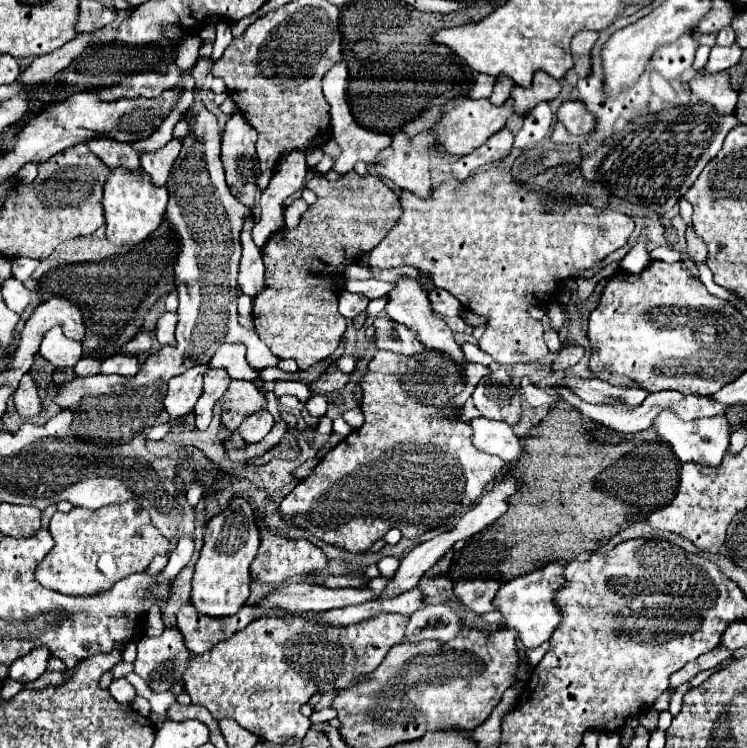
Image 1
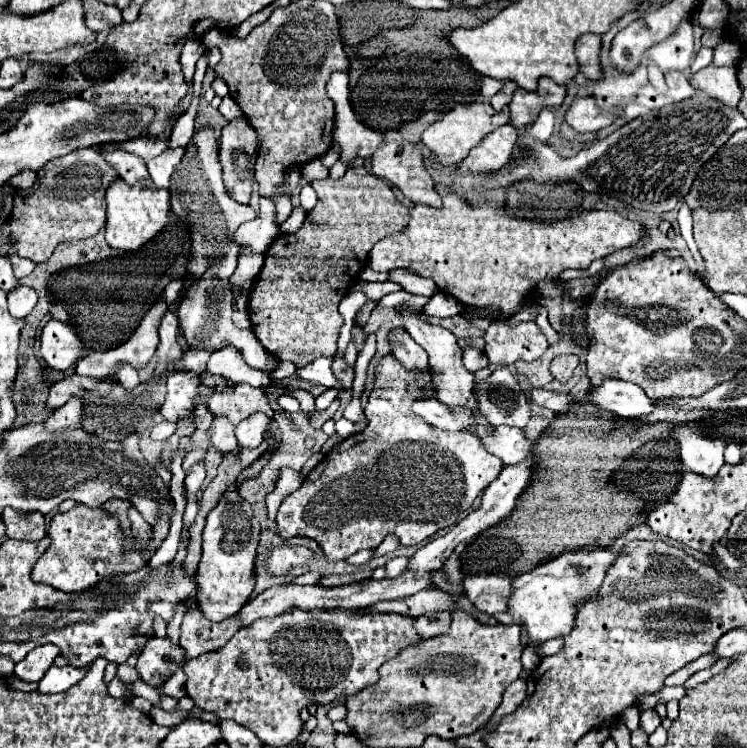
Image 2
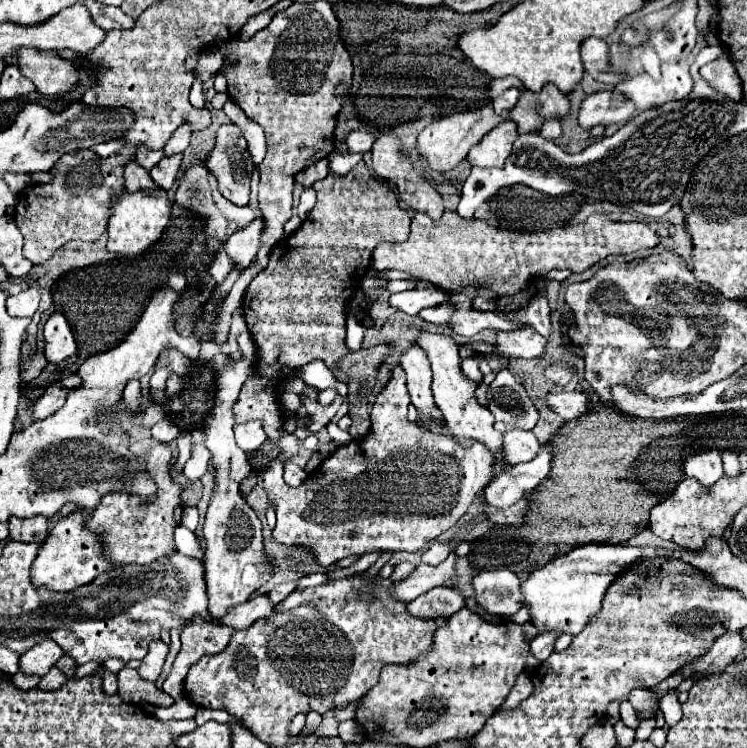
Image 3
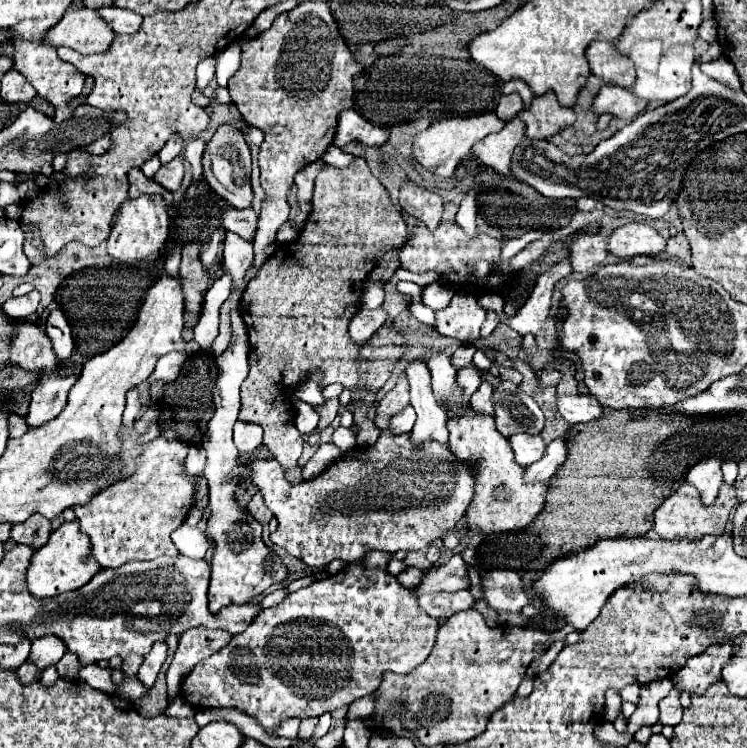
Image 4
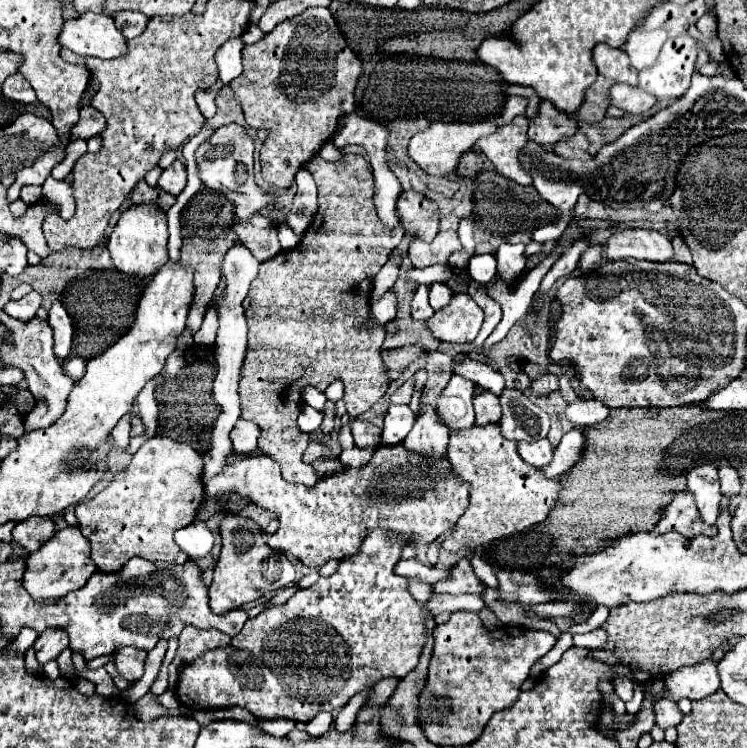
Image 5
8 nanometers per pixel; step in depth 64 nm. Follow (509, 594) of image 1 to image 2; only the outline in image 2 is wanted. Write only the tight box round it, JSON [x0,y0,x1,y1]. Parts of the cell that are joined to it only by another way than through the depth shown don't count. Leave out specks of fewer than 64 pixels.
[508,550,616,646]

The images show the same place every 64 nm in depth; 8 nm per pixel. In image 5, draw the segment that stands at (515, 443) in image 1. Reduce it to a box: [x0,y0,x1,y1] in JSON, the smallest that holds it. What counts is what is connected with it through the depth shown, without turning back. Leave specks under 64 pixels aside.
[516,438,554,468]

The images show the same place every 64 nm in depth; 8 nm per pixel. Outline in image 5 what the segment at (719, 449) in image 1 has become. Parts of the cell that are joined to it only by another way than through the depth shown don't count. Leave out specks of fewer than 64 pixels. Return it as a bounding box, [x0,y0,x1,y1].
[688,464,720,524]

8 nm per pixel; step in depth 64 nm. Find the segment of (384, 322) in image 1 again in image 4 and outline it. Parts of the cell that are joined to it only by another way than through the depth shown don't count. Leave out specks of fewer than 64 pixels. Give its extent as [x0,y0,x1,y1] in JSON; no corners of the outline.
[406,360,448,444]

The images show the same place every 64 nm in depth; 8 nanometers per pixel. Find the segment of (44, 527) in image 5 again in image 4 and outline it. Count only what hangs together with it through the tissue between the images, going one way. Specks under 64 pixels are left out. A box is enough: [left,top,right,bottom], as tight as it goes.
[10,514,50,548]

